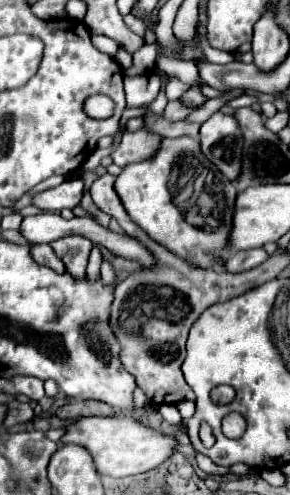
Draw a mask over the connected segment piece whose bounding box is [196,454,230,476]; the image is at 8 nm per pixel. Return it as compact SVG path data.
M196 454L196 462L198 462L200 470L204 470L204 472L210 474L210 476L226 476L226 474L230 474L228 468L216 466L210 458L206 458L206 456L202 456L202 454Z

